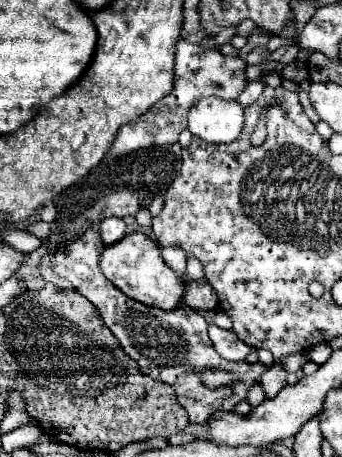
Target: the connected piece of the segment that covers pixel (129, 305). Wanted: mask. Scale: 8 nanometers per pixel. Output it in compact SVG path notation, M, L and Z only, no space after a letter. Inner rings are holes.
M94 223L88 233L84 233L78 241L66 245L52 257L52 267L60 277L68 279L80 295L94 303L104 323L120 341L122 349L138 363L144 375L174 387L176 397L186 409L190 423L204 423L214 411L232 411L246 397L248 389L262 376L267 367L261 362L250 364L246 361L226 361L224 357L220 357L208 337L208 323L204 321L200 311L194 311L186 305L176 307L172 311L162 311L158 307L140 305L126 297L120 289L110 285L110 281L106 281L104 273L98 269L100 253L100 223ZM208 369L226 371L234 375L236 381L218 389L210 389L202 383L202 373Z

